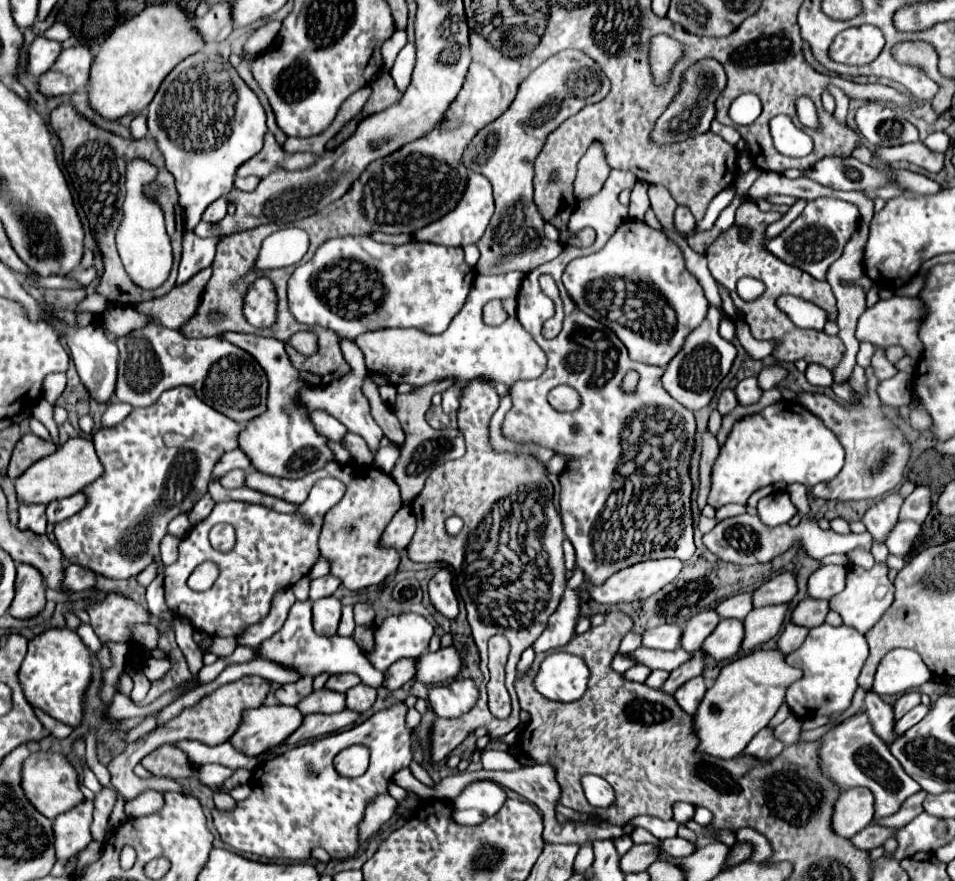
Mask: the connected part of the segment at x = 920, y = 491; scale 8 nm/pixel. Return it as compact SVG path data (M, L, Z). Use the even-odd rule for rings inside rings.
M916 487L904 501L900 509L900 519L912 519L916 523L924 523L924 519L930 513L930 489L928 487Z

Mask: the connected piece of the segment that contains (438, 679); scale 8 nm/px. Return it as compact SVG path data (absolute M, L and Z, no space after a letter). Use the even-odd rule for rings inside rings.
M444 647L436 653L424 653L416 665L416 679L426 685L446 683L462 671L462 653L456 647Z

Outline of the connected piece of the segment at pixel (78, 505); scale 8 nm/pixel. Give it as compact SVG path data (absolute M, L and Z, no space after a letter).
M76 493L72 497L64 497L64 499L54 499L52 503L48 503L48 509L46 509L48 523L60 523L62 519L76 515L76 511L82 511L86 503L88 501L86 501L84 493Z

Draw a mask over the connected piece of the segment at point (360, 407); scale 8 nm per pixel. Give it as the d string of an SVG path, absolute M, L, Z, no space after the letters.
M342 341L340 347L342 347L344 359L346 359L348 365L352 367L352 371L350 371L348 375L344 375L342 379L336 379L336 381L330 382L329 385L305 385L300 389L298 399L307 409L310 409L310 411L314 411L314 409L324 409L324 411L328 411L332 417L336 417L340 423L344 423L344 425L348 427L348 431L360 435L360 437L368 443L368 449L370 449L372 453L376 453L378 447L380 447L382 429L380 429L380 427L376 425L376 421L372 419L368 399L366 399L364 393L362 393L362 385L364 385L364 381L366 381L366 377L368 377L368 369L366 369L362 351L360 351L352 341Z

